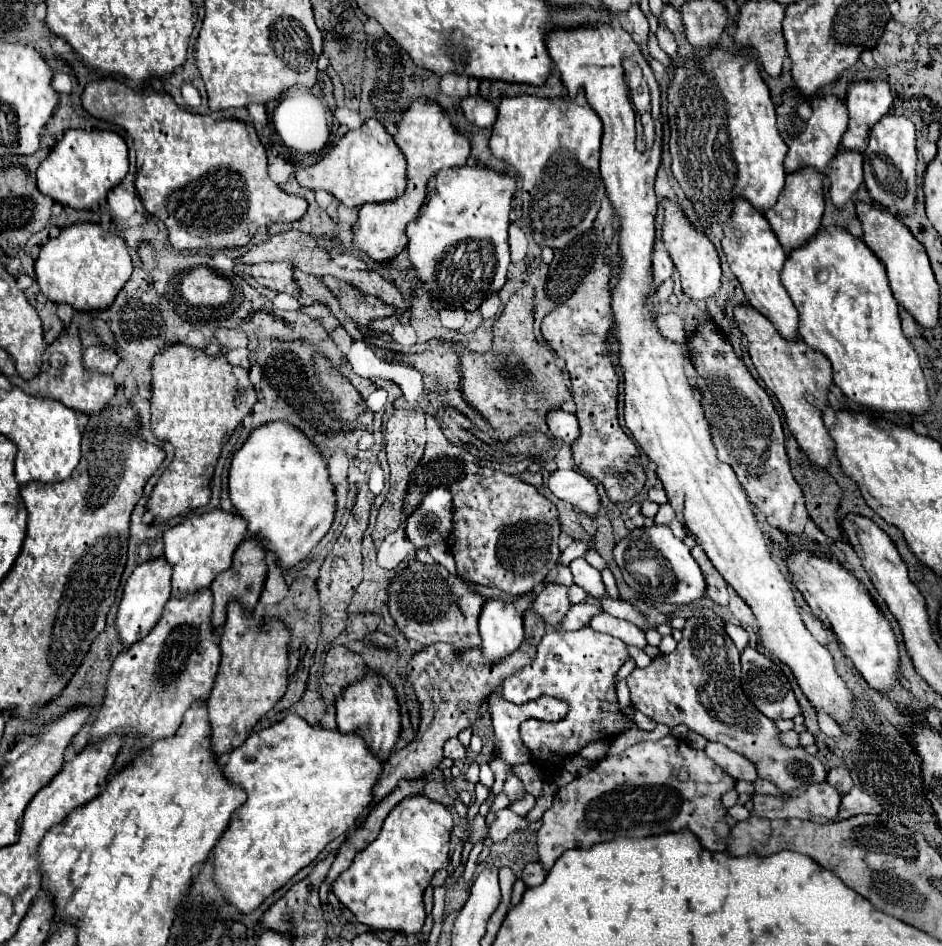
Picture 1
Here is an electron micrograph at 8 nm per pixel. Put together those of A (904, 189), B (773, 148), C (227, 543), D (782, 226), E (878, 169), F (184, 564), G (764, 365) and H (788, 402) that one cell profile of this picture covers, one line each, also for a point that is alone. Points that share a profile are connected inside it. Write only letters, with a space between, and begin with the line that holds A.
A E
B
C F
D
G H

